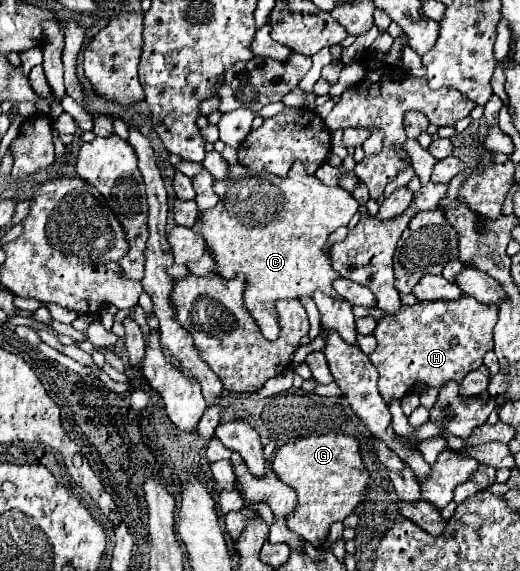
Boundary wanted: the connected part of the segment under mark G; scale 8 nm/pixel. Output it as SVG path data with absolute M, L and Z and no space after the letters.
M341 433L311 435L283 445L273 459L273 471L283 483L297 491L297 509L287 517L287 527L315 547L323 545L335 521L343 521L355 511L367 497L369 483L373 481L363 465L359 439Z

